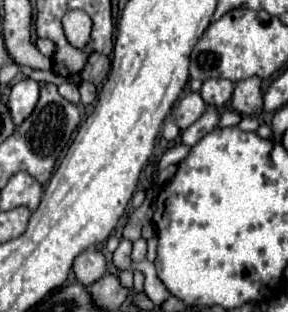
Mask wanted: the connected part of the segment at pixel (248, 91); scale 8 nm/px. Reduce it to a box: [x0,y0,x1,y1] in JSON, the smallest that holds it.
[231,76,263,116]

